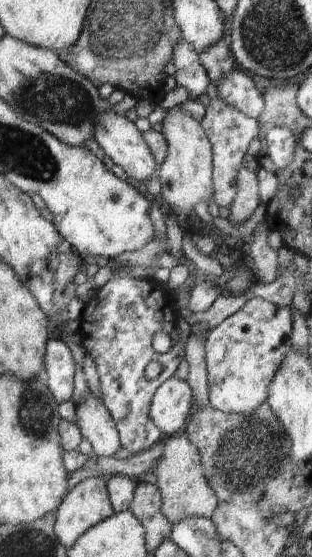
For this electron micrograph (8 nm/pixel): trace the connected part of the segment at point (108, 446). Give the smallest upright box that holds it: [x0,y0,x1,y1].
[76,392,120,458]

